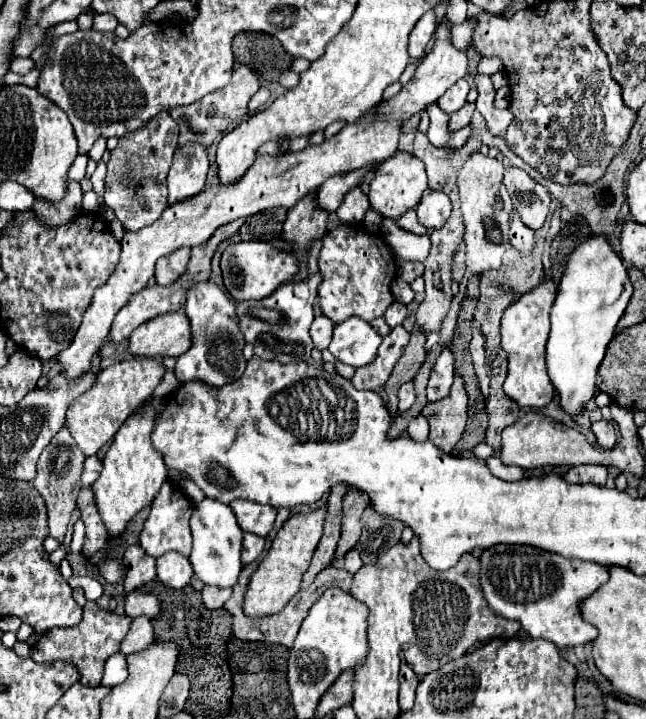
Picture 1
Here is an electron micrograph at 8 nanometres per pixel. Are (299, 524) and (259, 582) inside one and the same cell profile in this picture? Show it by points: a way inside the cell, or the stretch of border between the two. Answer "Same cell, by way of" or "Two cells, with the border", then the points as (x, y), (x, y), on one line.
Same cell, by way of (294, 554), (286, 564)

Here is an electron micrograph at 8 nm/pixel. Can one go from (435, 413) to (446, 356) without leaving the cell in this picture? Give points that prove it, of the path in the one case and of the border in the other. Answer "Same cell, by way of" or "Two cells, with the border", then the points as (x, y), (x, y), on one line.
Two cells, with the border (428, 403), (435, 403), (441, 401), (442, 399), (445, 399), (449, 395), (451, 386), (453, 385), (456, 375)

